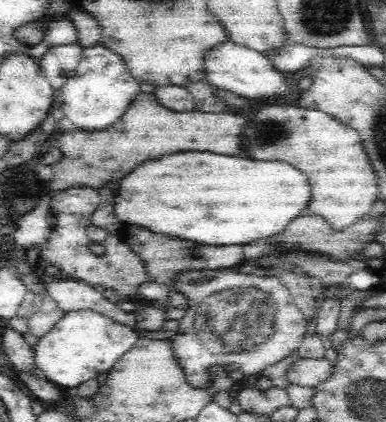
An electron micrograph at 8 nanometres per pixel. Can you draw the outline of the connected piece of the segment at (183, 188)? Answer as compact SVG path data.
M187 151L187 153L173 153L173 155L164 155L159 159L147 161L137 165L125 179L121 179L119 185L119 193L115 195L114 215L121 225L139 225L145 227L153 233L159 235L173 235L173 237L181 237L181 239L189 239L189 241L197 241L197 243L205 243L205 245L245 245L245 243L253 243L259 239L267 239L273 235L279 235L295 217L303 215L307 203L311 199L311 187L307 183L307 177L297 171L295 167L291 167L289 163L265 163L265 161L251 161L251 159L241 159L241 157L229 157L229 155L217 155L217 153L203 153L203 151Z

